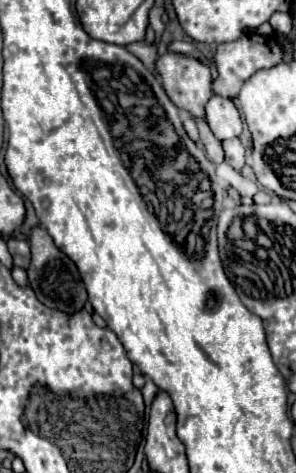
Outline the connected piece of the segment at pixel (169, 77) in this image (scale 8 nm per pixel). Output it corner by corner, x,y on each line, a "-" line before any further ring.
166,52
156,62
170,100
192,116
204,116
204,104
212,96
210,68
196,56

